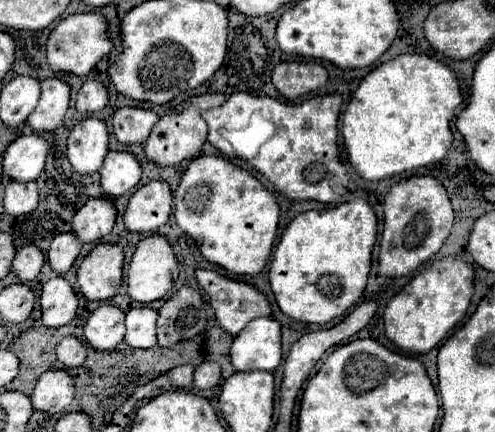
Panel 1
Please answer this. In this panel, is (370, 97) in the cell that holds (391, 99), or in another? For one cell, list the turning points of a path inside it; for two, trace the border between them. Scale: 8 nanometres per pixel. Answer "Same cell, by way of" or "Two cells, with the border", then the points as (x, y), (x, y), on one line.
Same cell, by way of (381, 97)

